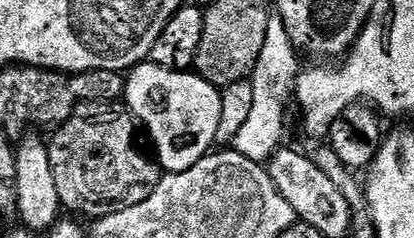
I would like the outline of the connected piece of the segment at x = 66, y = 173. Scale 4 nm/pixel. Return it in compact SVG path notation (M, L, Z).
M122 101L82 102L75 117L63 123L49 138L47 151L53 160L59 205L64 211L84 214L87 220L125 212L133 204L149 200L164 171L158 161L146 158L135 143L137 119Z

